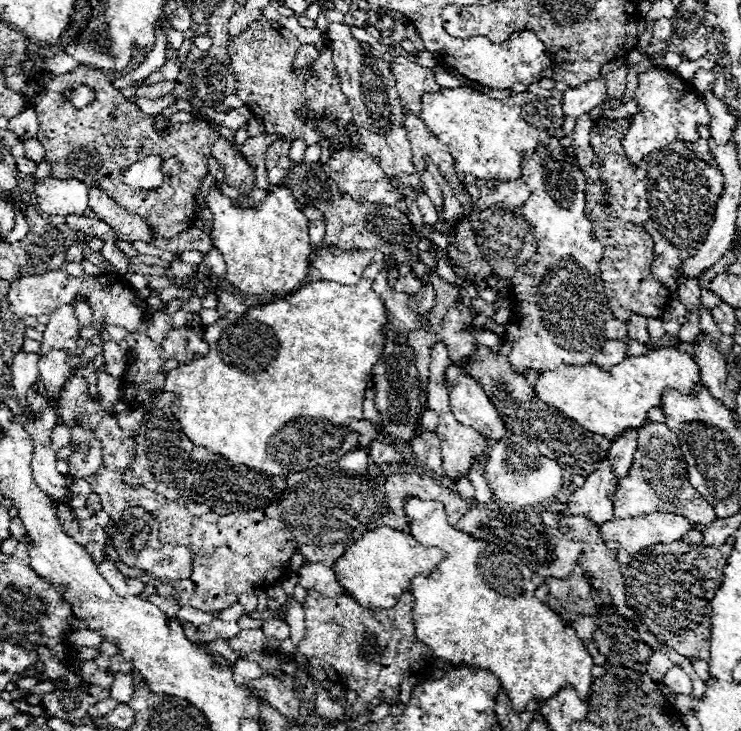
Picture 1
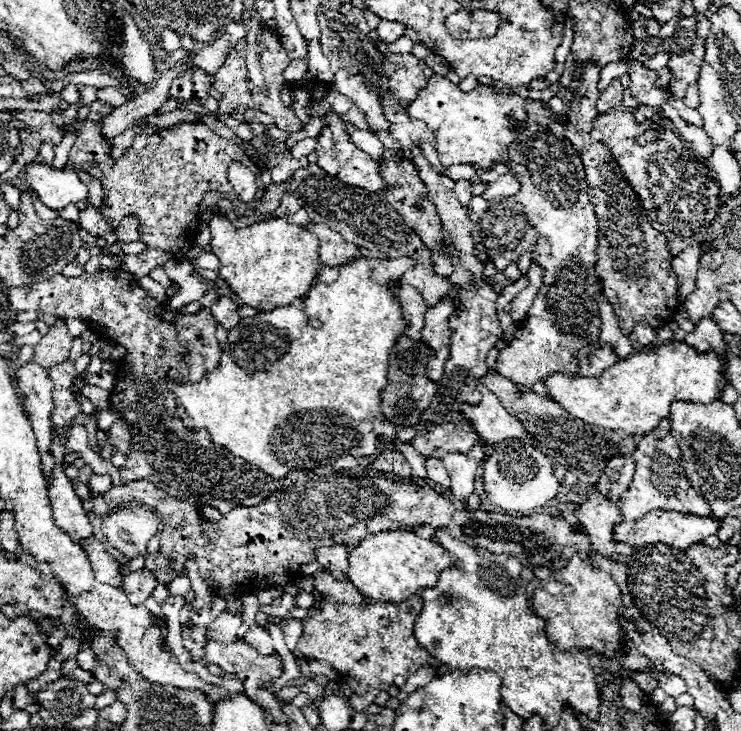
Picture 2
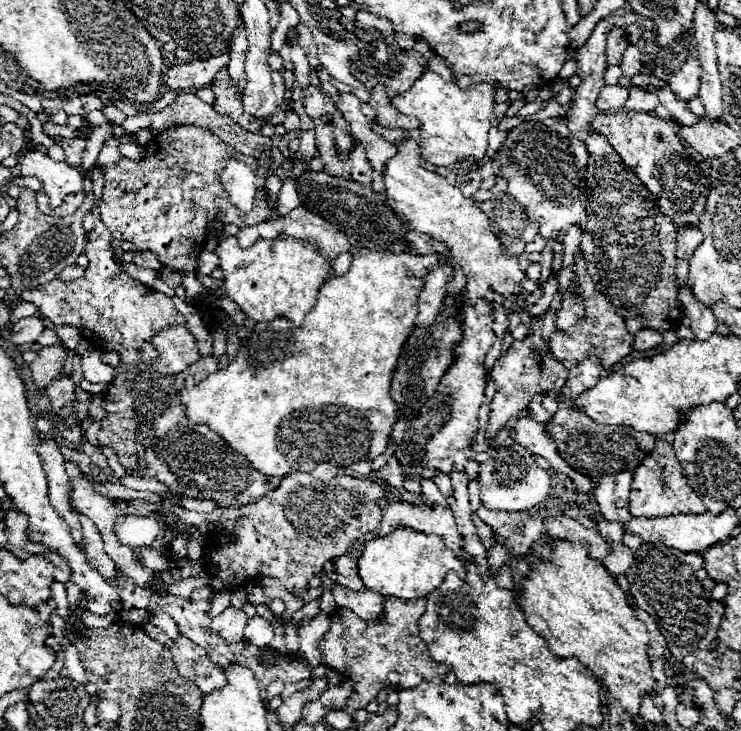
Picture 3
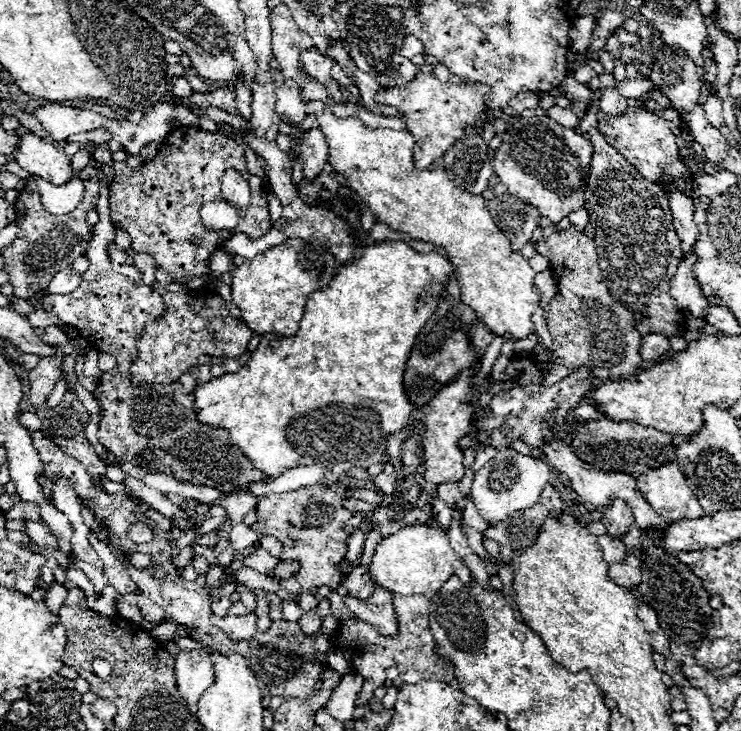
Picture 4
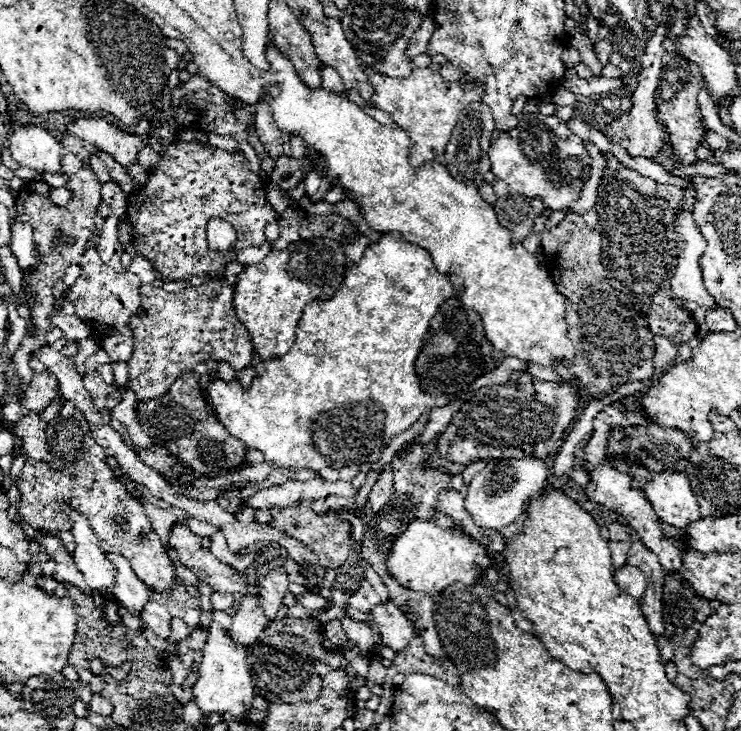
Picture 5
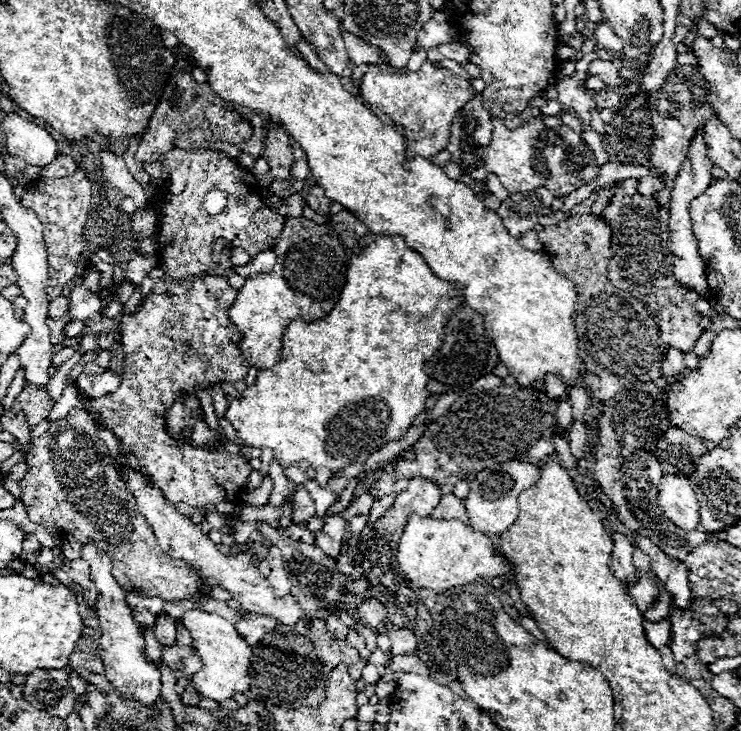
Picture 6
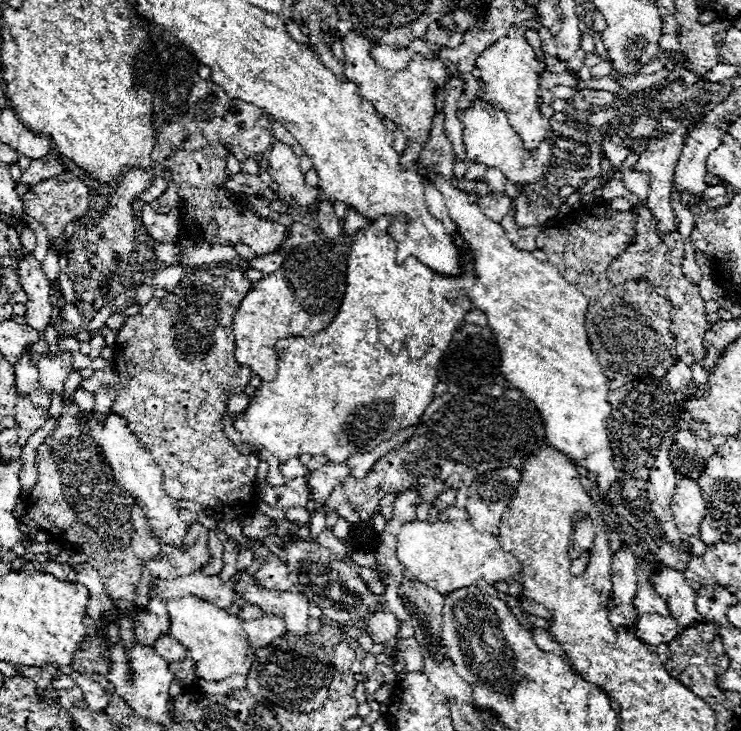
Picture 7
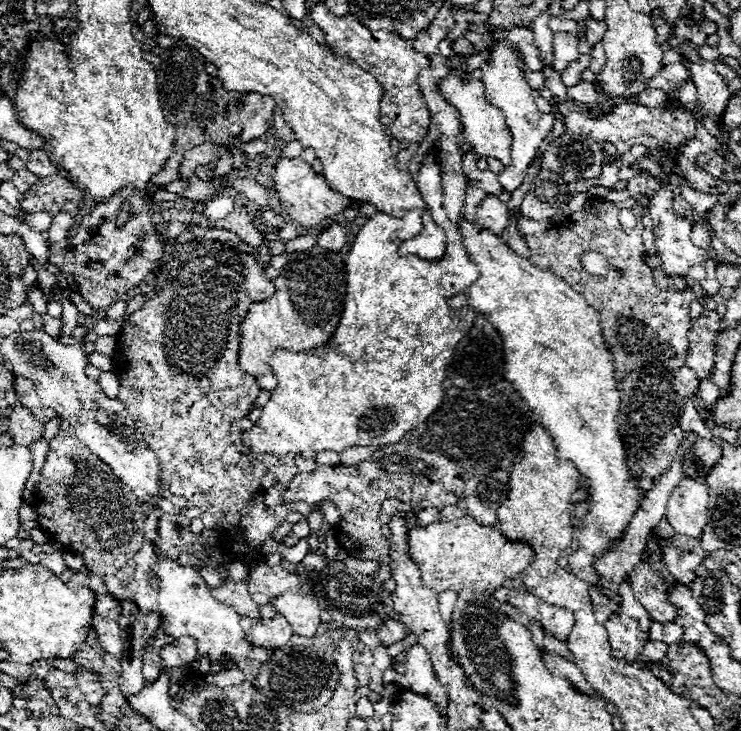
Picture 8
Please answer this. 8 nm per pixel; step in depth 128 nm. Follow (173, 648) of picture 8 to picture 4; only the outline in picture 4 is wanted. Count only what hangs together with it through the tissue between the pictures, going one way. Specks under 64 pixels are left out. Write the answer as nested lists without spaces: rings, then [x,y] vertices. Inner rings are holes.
[[[138,596],[138,608],[140,608],[140,612],[142,612],[142,618],[144,620],[150,620],[150,622],[160,622],[160,620],[164,620],[166,618],[166,614],[164,614],[164,610],[156,604],[156,602],[152,602],[148,596]]]

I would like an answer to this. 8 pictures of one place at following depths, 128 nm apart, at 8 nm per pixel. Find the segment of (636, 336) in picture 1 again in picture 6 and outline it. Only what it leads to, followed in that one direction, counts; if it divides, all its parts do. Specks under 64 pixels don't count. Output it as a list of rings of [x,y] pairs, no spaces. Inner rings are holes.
[[[666,348],[664,360],[662,360],[662,376],[668,378],[668,382],[674,382],[684,372],[684,358],[682,352],[676,348]]]

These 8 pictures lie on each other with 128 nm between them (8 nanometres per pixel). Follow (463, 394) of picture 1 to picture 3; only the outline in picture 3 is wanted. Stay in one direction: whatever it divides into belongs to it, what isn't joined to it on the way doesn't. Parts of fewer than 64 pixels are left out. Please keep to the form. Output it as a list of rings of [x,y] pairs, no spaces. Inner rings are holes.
[[[518,418],[514,428],[510,430],[510,438],[518,444],[524,444],[524,448],[528,448],[532,454],[538,454],[542,458],[546,458],[552,468],[560,474],[566,474],[572,478],[572,482],[580,488],[580,492],[588,492],[590,486],[592,486],[592,480],[574,472],[562,458],[560,454],[556,452],[556,444],[546,436],[542,424],[538,424],[536,420],[530,420],[530,418]]]

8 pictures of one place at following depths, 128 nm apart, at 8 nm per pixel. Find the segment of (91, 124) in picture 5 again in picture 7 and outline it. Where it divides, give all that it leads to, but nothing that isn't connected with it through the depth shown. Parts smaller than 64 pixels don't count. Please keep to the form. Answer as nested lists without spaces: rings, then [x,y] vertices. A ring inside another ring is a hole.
[[[144,204],[140,210],[142,224],[146,232],[160,244],[160,242],[176,242],[180,236],[178,228],[178,212],[172,210],[168,214],[156,214],[150,204]]]

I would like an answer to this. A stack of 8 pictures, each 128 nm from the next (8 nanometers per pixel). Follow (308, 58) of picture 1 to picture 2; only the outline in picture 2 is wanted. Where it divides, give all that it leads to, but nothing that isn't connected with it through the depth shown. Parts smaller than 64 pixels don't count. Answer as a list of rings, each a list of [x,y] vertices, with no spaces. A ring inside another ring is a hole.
[[[292,60],[288,68],[284,70],[284,78],[291,82],[292,80],[300,80],[308,70],[308,64],[306,60]]]

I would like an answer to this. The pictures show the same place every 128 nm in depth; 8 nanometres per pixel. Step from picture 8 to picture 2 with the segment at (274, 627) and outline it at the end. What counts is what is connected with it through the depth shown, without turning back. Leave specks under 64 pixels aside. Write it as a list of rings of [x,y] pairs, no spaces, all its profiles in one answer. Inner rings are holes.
[[[224,612],[222,616],[218,616],[208,628],[206,628],[206,638],[212,638],[216,642],[224,642],[224,644],[230,644],[230,642],[236,642],[238,640],[238,628],[242,624],[242,618],[240,614],[228,614]]]

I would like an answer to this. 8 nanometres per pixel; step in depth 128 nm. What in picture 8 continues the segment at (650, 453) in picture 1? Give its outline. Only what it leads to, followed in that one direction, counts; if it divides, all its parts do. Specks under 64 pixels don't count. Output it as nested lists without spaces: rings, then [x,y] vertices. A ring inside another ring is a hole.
[[[684,478],[672,492],[666,518],[678,534],[700,538],[708,522],[708,488],[704,482]]]

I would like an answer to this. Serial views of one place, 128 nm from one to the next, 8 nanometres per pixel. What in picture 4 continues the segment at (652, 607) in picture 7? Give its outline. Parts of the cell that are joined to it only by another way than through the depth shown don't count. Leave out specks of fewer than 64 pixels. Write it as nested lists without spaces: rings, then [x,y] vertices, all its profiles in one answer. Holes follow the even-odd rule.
[[[634,550],[626,552],[626,558],[616,564],[608,564],[608,576],[610,580],[616,580],[616,584],[632,590],[640,582],[640,558]]]

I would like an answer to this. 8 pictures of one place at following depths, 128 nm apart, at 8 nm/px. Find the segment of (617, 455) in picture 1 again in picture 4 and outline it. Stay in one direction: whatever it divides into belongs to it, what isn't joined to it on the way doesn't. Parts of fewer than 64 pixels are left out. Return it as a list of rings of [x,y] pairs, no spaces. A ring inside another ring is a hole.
[[[612,500],[610,506],[602,510],[602,524],[608,530],[608,536],[620,538],[622,534],[628,532],[628,528],[634,524],[632,510],[622,502],[622,500]]]

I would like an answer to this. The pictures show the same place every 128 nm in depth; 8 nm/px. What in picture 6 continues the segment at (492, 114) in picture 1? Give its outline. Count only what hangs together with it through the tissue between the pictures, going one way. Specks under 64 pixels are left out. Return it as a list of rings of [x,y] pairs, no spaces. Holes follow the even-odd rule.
[[[424,62],[420,70],[408,74],[394,74],[378,66],[370,66],[360,82],[360,92],[364,102],[382,110],[388,118],[406,128],[406,138],[414,142],[406,148],[406,162],[414,156],[432,158],[440,150],[444,150],[450,140],[450,128],[454,118],[458,116],[462,106],[474,96],[474,88],[468,80],[450,70],[436,68],[432,62]]]

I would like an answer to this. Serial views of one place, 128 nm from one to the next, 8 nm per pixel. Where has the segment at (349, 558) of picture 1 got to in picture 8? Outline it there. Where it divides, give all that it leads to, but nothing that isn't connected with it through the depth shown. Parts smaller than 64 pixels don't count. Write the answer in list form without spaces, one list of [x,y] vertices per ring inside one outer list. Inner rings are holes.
[[[470,516],[456,522],[432,522],[408,530],[408,554],[418,564],[424,584],[434,592],[464,588],[494,592],[506,578],[520,576],[532,562],[534,552],[524,542],[508,542],[494,526],[480,526]]]

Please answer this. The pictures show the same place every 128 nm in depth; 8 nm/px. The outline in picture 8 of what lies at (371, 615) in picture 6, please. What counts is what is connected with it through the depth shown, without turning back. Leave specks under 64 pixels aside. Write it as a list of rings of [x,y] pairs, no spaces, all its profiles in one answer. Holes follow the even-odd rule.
[[[388,620],[388,624],[382,624],[378,630],[374,630],[374,633],[378,634],[384,646],[392,646],[406,636],[406,626],[400,624],[398,620]]]

